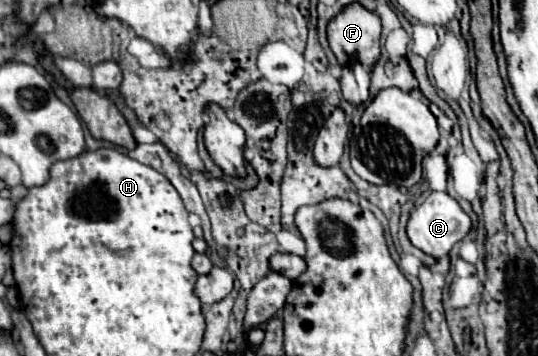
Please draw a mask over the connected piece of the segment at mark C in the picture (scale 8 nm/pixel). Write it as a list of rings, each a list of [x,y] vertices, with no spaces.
[[[433,191],[419,207],[413,209],[409,223],[407,223],[407,237],[417,249],[439,259],[439,257],[447,255],[451,251],[451,247],[469,233],[469,229],[471,229],[471,219],[459,207],[459,203],[453,197],[449,197],[447,193]]]

